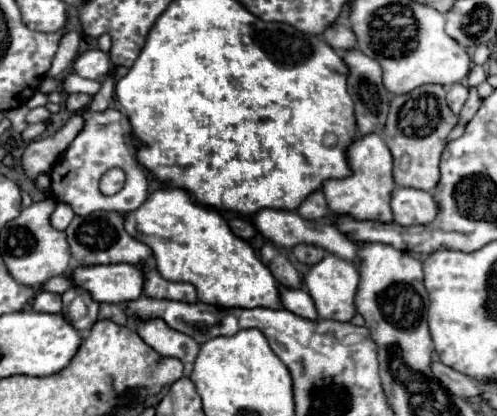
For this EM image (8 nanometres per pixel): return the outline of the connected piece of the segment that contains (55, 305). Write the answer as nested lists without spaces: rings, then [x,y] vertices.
[[[39,291],[39,295],[33,299],[33,309],[39,313],[61,313],[61,295],[49,293],[49,291]]]

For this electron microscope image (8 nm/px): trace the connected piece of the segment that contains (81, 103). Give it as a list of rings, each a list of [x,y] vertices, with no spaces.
[[[73,93],[73,95],[67,97],[67,109],[75,111],[75,113],[85,109],[89,103],[91,103],[91,97],[85,95],[85,93]]]

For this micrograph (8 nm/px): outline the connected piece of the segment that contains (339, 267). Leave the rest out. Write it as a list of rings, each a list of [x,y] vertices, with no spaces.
[[[327,255],[323,261],[309,267],[309,273],[303,277],[303,285],[313,297],[321,319],[333,319],[339,323],[347,323],[357,315],[355,295],[359,287],[359,269],[355,267],[355,263],[347,263],[345,259],[339,259],[337,255]]]

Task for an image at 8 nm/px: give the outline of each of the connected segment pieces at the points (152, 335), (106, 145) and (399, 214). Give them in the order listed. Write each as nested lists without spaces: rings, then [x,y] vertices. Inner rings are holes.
[[[159,319],[135,321],[135,327],[143,341],[165,357],[177,357],[183,363],[193,363],[199,355],[199,343],[195,343],[195,339],[179,331],[171,331]]]
[[[105,109],[105,111],[81,111],[83,117],[83,129],[77,133],[77,137],[69,143],[69,147],[63,151],[59,161],[51,169],[51,197],[55,201],[63,201],[73,207],[75,215],[89,215],[95,211],[119,211],[119,213],[131,213],[139,209],[149,195],[147,175],[143,167],[137,161],[137,151],[141,147],[141,141],[133,135],[131,123],[127,115],[123,115],[117,109]],[[119,167],[125,171],[125,187],[105,197],[99,193],[99,179],[105,171]]]
[[[397,187],[391,197],[393,221],[409,227],[409,225],[427,225],[437,217],[437,201],[427,191],[415,191],[407,187]]]

